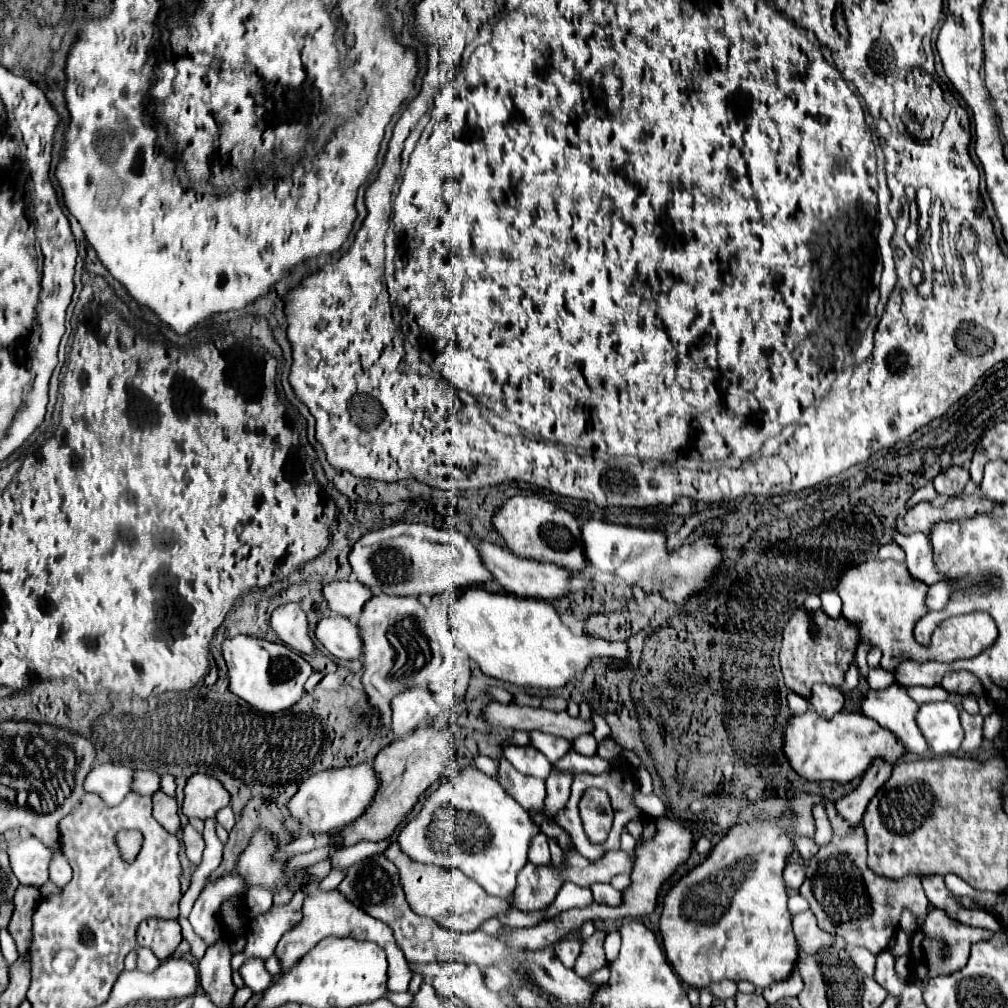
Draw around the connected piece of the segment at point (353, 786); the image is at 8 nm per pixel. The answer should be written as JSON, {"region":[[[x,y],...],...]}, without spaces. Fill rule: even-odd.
{"region":[[[373,761],[359,763],[355,767],[329,769],[319,775],[311,775],[289,801],[289,813],[299,821],[303,829],[313,833],[325,833],[331,829],[343,829],[355,823],[371,805],[375,791],[379,789],[379,777],[375,775]]]}

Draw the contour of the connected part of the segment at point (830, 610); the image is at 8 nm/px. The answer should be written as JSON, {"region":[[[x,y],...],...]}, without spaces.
{"region":[[[833,589],[821,591],[821,593],[819,593],[819,599],[821,599],[821,609],[823,609],[829,617],[839,617],[839,615],[841,615],[841,599],[839,599],[837,591],[833,591]]]}

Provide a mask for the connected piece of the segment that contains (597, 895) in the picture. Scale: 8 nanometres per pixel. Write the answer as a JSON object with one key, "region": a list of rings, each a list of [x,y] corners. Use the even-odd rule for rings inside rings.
{"region":[[[593,883],[591,885],[593,891],[593,901],[599,905],[609,905],[609,907],[619,907],[623,903],[623,895],[621,891],[617,891],[613,885],[609,883]]]}

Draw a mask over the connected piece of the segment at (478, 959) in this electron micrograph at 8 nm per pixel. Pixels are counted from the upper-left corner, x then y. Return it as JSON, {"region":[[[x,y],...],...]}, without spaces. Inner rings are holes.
{"region":[[[383,853],[363,859],[355,863],[355,867],[349,867],[347,877],[339,885],[339,891],[349,901],[359,905],[363,911],[381,919],[385,925],[393,929],[395,941],[399,949],[405,953],[409,963],[453,963],[455,961],[455,963],[475,963],[481,969],[499,965],[509,971],[515,983],[529,983],[537,987],[543,995],[549,995],[549,993],[557,995],[563,1003],[583,1005],[595,991],[595,985],[583,981],[573,969],[567,969],[559,961],[553,943],[543,949],[535,949],[535,951],[517,949],[485,931],[473,931],[469,935],[459,935],[455,931],[447,931],[445,927],[439,927],[433,919],[415,915],[405,899],[405,891],[403,891],[403,885],[399,883],[397,867]]]}

